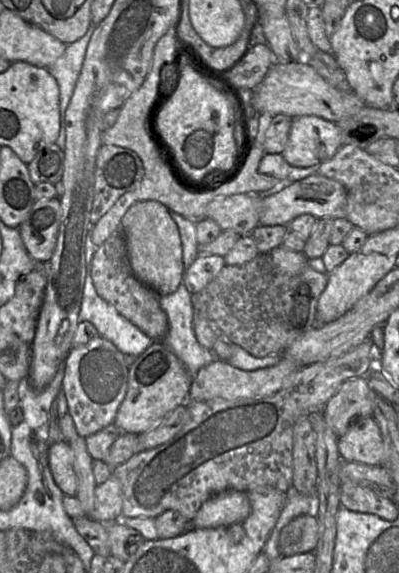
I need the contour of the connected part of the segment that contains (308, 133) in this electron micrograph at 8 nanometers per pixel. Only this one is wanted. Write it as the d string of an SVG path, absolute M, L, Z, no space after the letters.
M293 118L283 158L293 167L308 168L330 160L342 146L340 127L323 118Z

